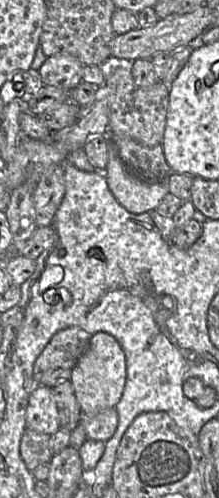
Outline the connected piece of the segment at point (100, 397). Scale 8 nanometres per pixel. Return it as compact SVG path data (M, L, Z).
M105 332L92 335L87 350L72 368L70 382L80 407L81 420L71 432L69 446L79 450L87 440L83 419L114 408L123 394L126 382L126 361L125 353L116 338Z

